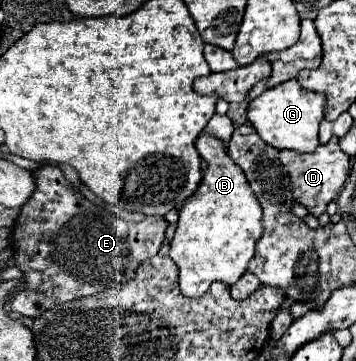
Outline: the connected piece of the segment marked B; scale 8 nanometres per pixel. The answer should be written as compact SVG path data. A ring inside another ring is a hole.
M208 133L196 139L200 157L208 163L200 187L180 209L176 235L170 243L170 257L180 269L180 291L186 297L204 295L214 281L234 285L254 257L254 245L262 237L262 207L248 185L244 171L232 161L224 143Z

